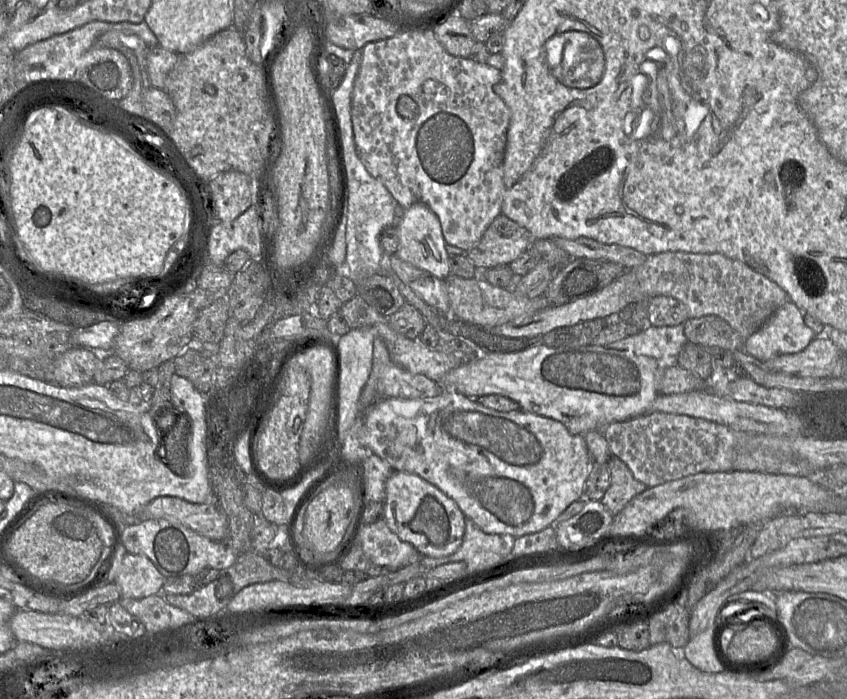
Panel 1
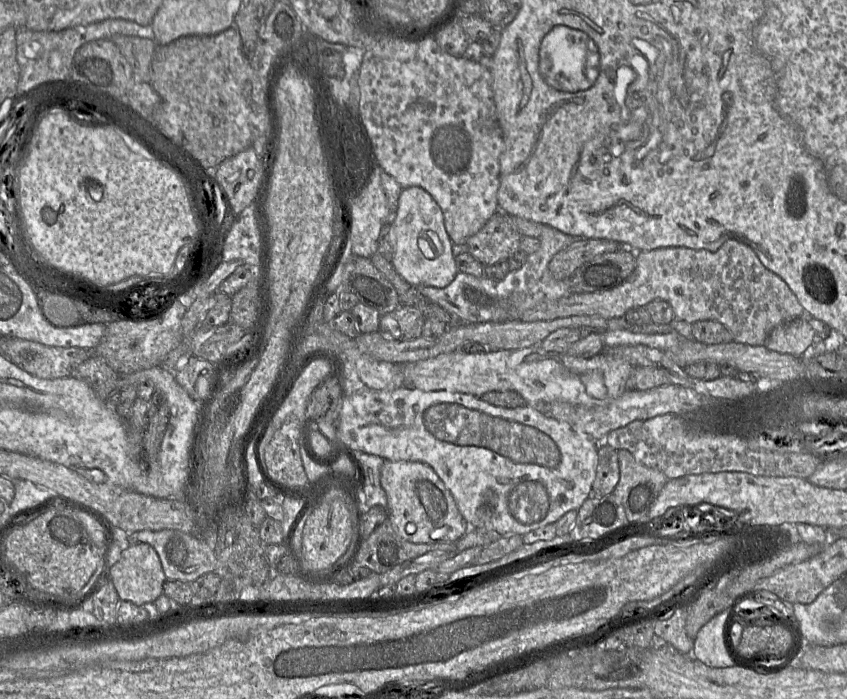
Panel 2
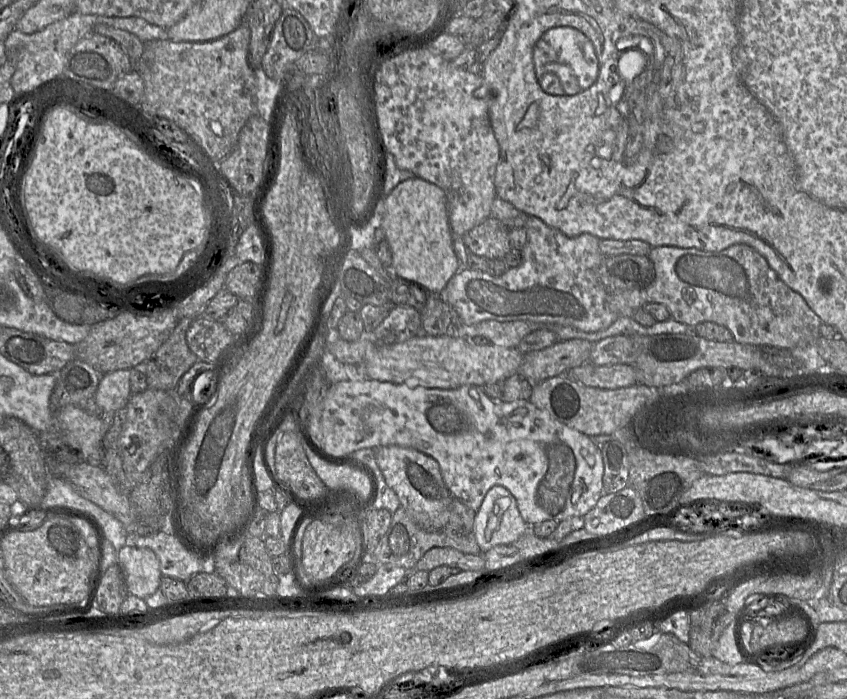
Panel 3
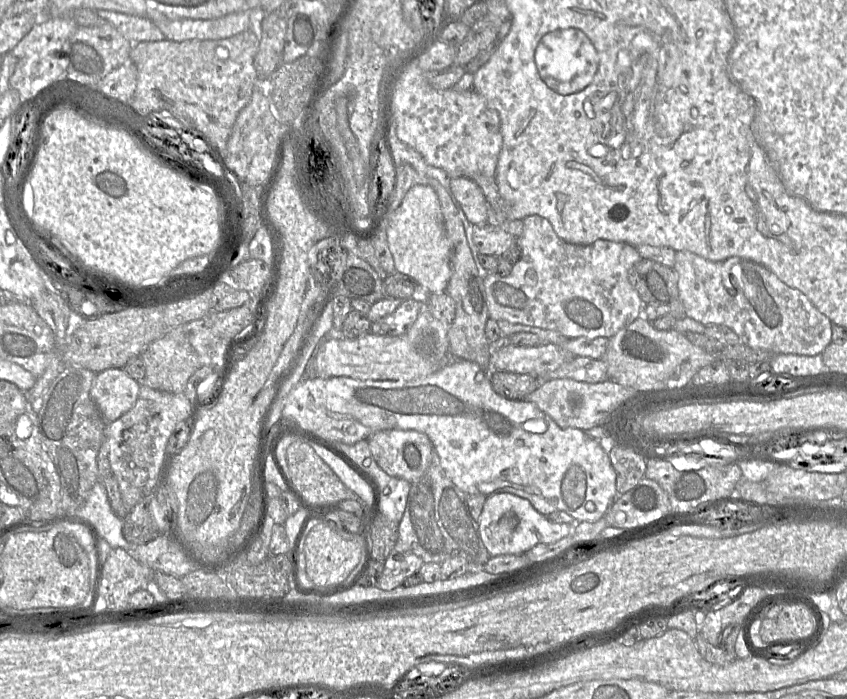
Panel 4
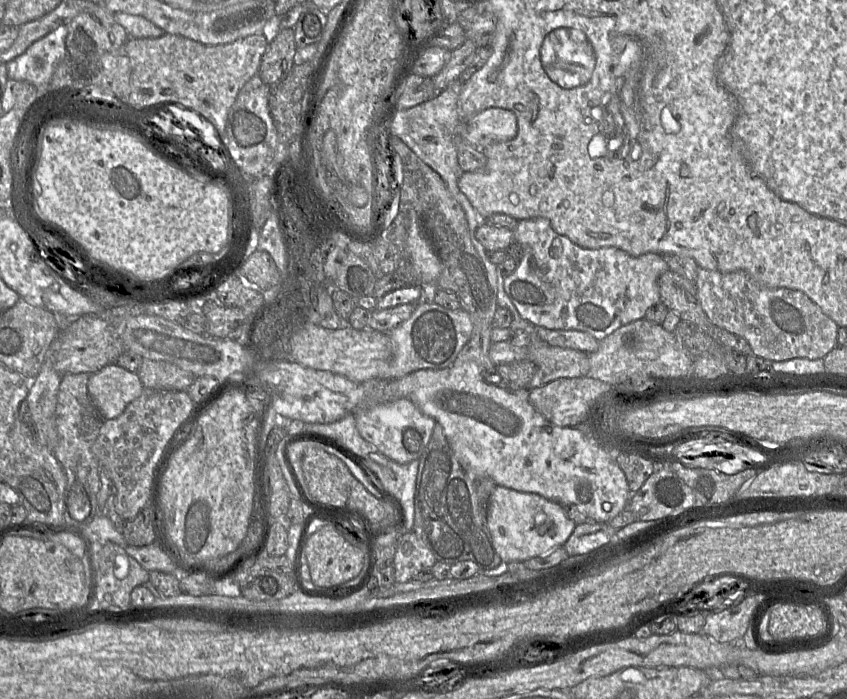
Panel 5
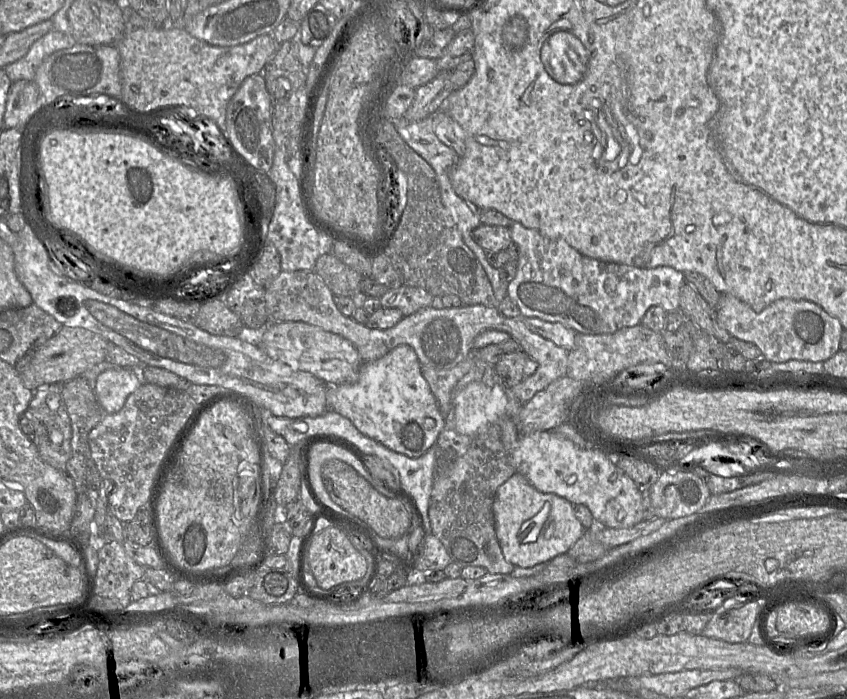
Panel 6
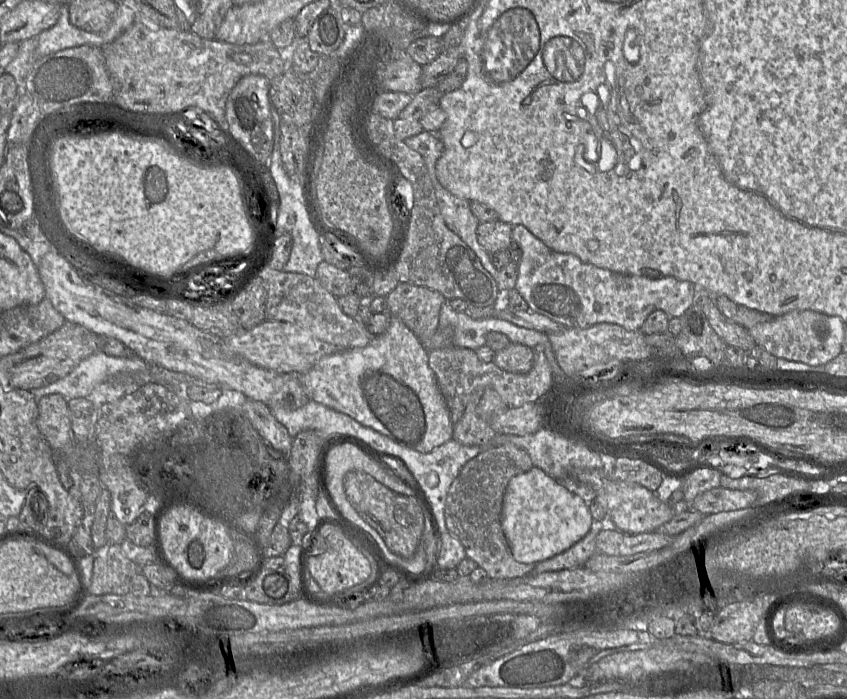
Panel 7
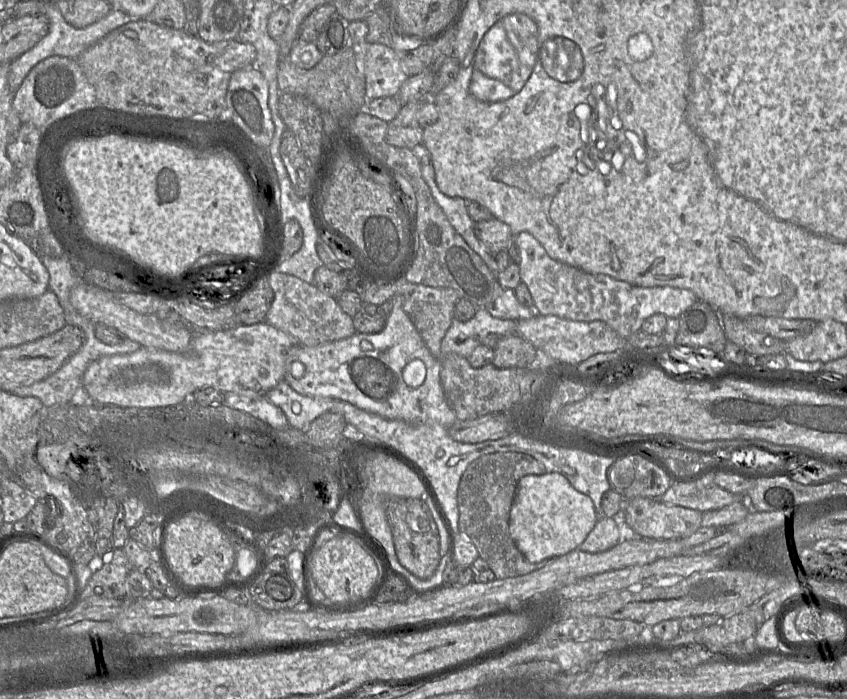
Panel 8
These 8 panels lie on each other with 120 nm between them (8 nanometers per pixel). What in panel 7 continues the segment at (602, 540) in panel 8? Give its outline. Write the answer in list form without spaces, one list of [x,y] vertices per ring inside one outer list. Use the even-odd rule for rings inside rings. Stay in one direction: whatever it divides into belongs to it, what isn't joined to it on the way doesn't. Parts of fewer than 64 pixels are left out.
[[[592,518],[591,529],[582,539],[564,552],[538,562],[533,569],[533,574],[583,567],[596,553],[596,536],[601,530],[603,530],[602,520]]]

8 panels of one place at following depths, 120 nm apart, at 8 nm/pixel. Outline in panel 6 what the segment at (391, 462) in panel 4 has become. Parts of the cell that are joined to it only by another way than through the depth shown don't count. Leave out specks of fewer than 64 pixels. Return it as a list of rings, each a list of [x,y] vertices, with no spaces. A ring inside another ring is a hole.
[[[406,344],[397,346],[376,361],[363,362],[356,382],[328,385],[327,403],[328,409],[348,418],[362,434],[409,458],[424,455],[436,443],[445,426],[437,400],[422,375],[417,354]]]

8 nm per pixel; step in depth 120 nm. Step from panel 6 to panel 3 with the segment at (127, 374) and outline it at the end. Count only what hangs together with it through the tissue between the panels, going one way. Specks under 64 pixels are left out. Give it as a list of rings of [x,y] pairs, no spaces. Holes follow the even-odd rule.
[[[119,369],[102,376],[95,394],[101,410],[116,412],[126,407],[132,395],[130,373],[131,369]]]

